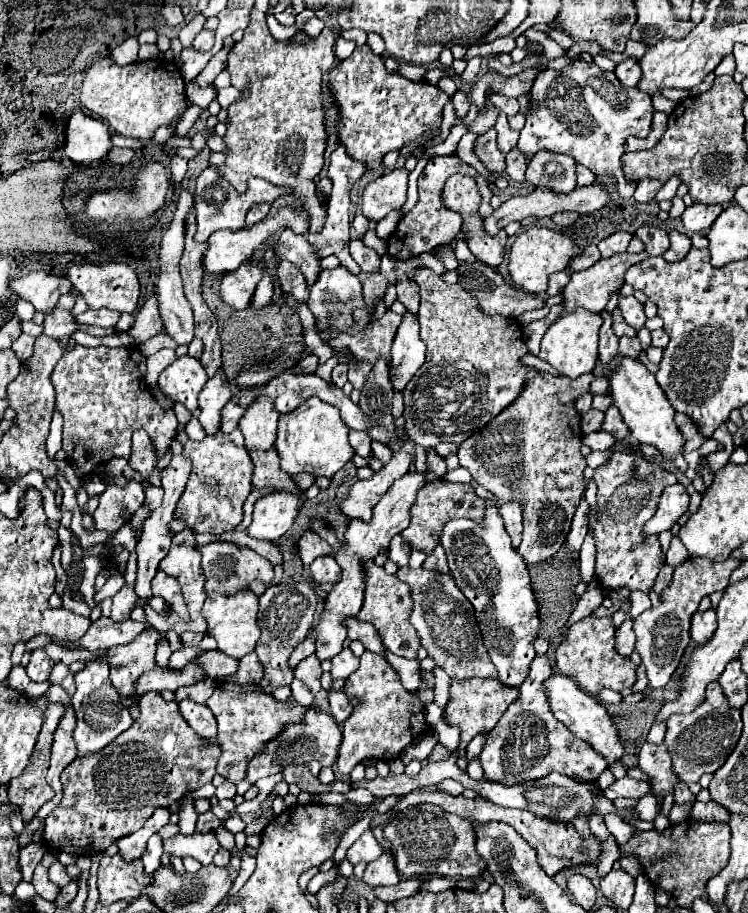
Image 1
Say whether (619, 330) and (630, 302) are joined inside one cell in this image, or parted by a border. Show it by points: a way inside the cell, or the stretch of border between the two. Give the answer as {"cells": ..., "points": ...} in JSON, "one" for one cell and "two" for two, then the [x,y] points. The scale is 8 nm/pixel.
{"cells":"two","points":[[617,307],[621,310],[624,320],[634,330],[637,331]]}

